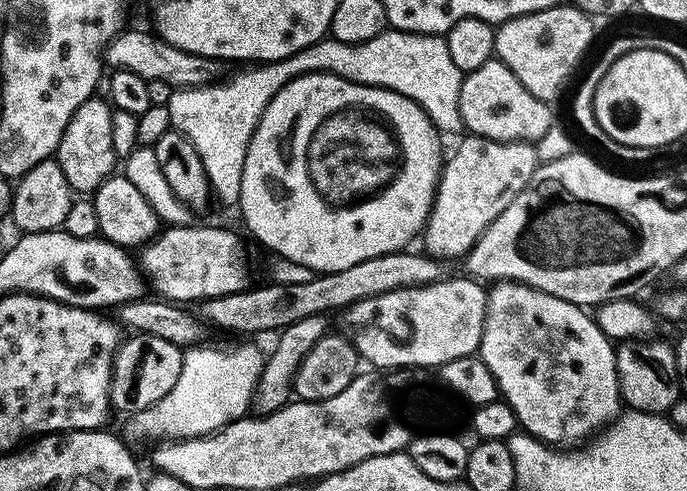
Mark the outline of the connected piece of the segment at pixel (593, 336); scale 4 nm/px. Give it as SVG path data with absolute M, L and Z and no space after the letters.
M515 280L493 283L487 294L488 308L478 357L496 380L502 400L513 408L517 425L535 440L560 450L575 449L608 428L622 412L616 348L593 317L581 305L517 284Z

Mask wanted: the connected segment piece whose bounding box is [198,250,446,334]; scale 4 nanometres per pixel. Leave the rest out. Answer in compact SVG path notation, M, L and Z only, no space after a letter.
M401 250L382 254L378 258L366 258L366 262L358 262L358 266L318 274L312 282L305 284L286 285L270 282L268 286L252 286L239 293L206 299L199 305L198 314L205 323L232 332L276 332L306 316L333 314L334 311L337 313L370 296L386 294L387 291L402 287L422 287L445 278L445 265L441 261L423 251L412 251Z

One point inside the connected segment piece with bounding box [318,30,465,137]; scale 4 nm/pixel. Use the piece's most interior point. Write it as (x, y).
(419, 67)

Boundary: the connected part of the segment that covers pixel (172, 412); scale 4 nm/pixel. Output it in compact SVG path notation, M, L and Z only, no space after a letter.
M240 344L237 348L228 348L223 352L220 348L208 348L209 346L193 346L184 352L182 358L182 374L178 374L178 382L174 382L174 390L166 394L153 408L147 408L135 413L128 424L128 432L138 439L144 440L149 436L152 442L164 442L169 438L191 440L193 436L208 436L211 432L217 432L219 428L225 428L233 424L235 420L243 420L249 415L253 407L253 395L260 374L263 372L265 353L260 353L256 344Z

